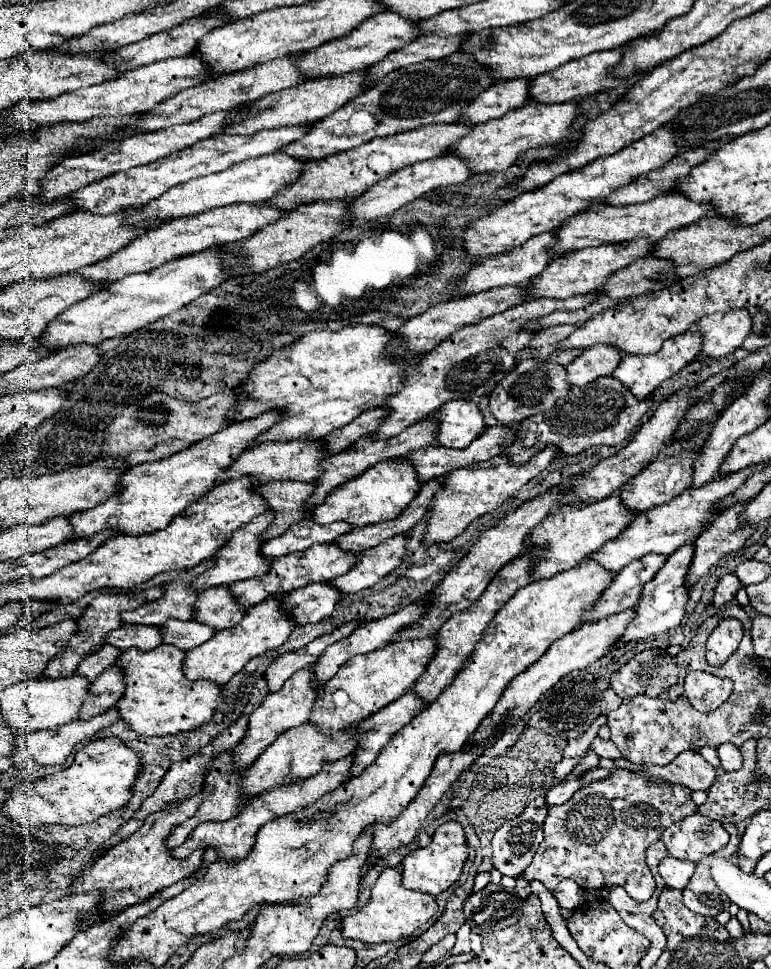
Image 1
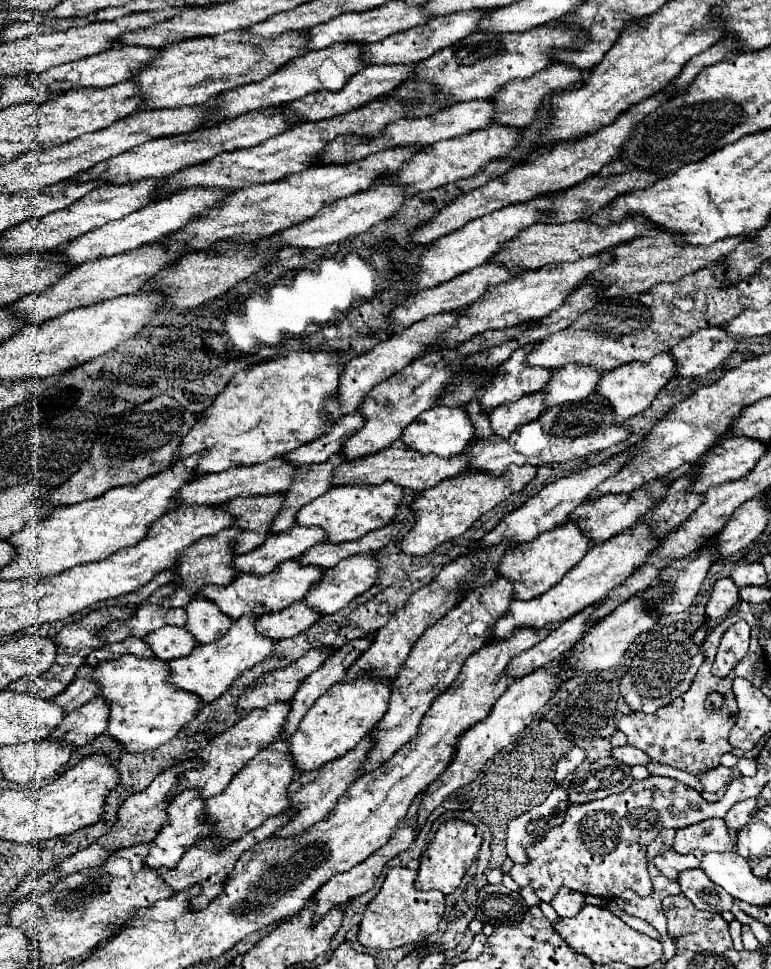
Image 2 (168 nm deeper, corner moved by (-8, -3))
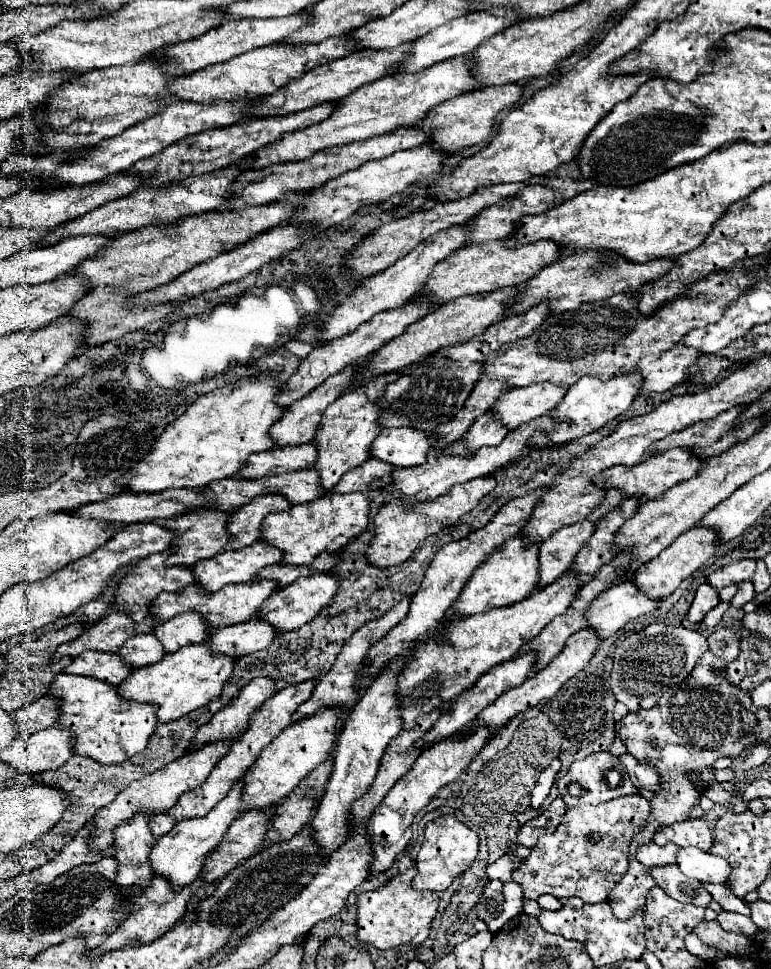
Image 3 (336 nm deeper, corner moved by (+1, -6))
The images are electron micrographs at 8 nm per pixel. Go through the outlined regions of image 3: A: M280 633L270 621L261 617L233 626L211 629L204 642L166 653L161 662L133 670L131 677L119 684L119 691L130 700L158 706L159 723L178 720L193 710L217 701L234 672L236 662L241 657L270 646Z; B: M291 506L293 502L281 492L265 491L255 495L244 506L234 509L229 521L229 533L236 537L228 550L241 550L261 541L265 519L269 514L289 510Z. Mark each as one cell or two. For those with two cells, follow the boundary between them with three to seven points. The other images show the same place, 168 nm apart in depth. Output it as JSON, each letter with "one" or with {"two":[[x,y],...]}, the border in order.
{"A":{"two":[[208,638],[210,648],[213,651],[227,653],[238,659]]},"B":"one"}

